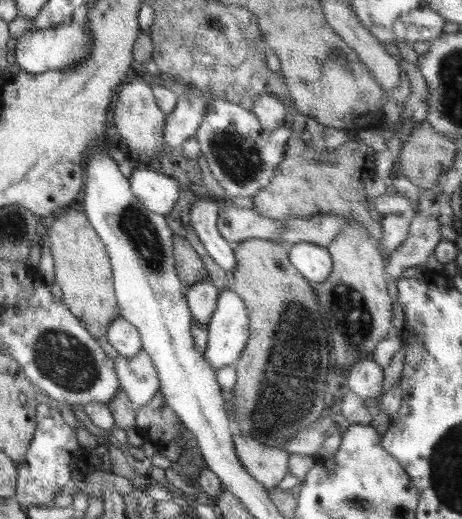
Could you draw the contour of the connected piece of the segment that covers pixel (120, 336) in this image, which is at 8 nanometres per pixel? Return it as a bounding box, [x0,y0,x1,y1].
[106,316,143,357]

